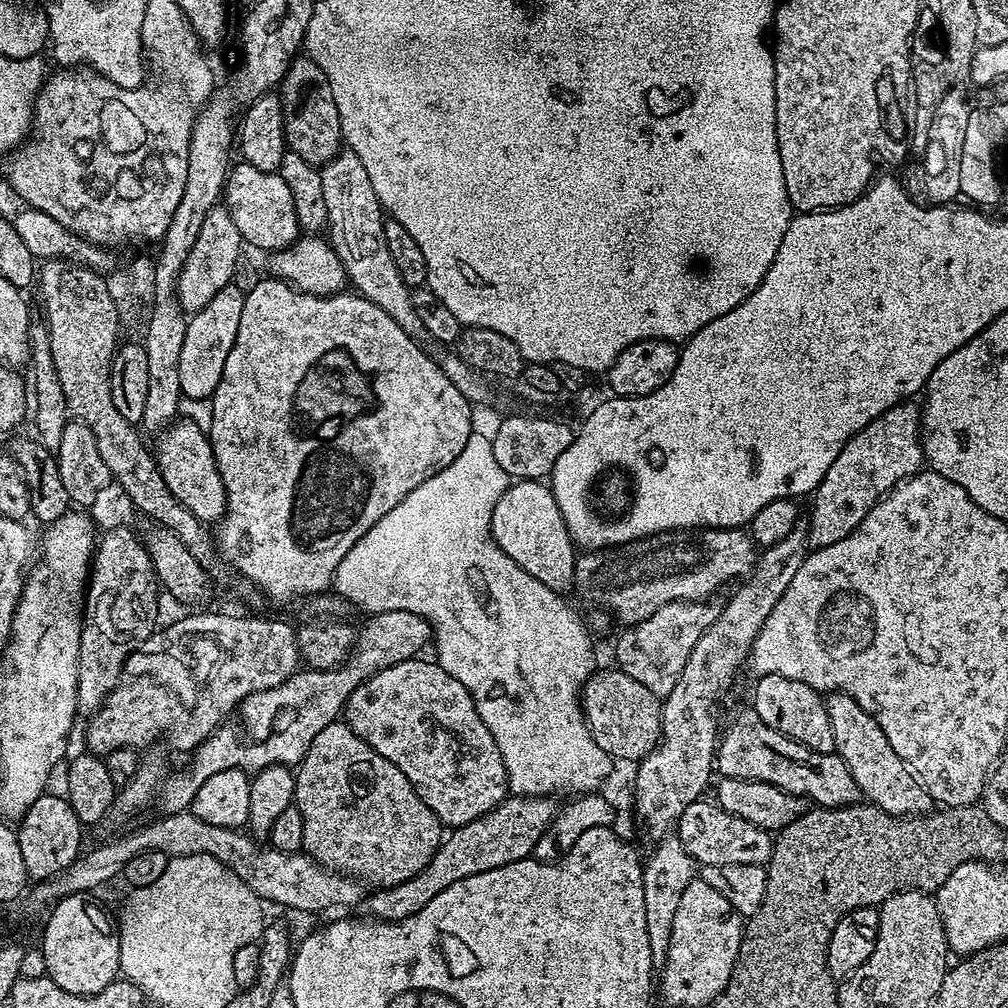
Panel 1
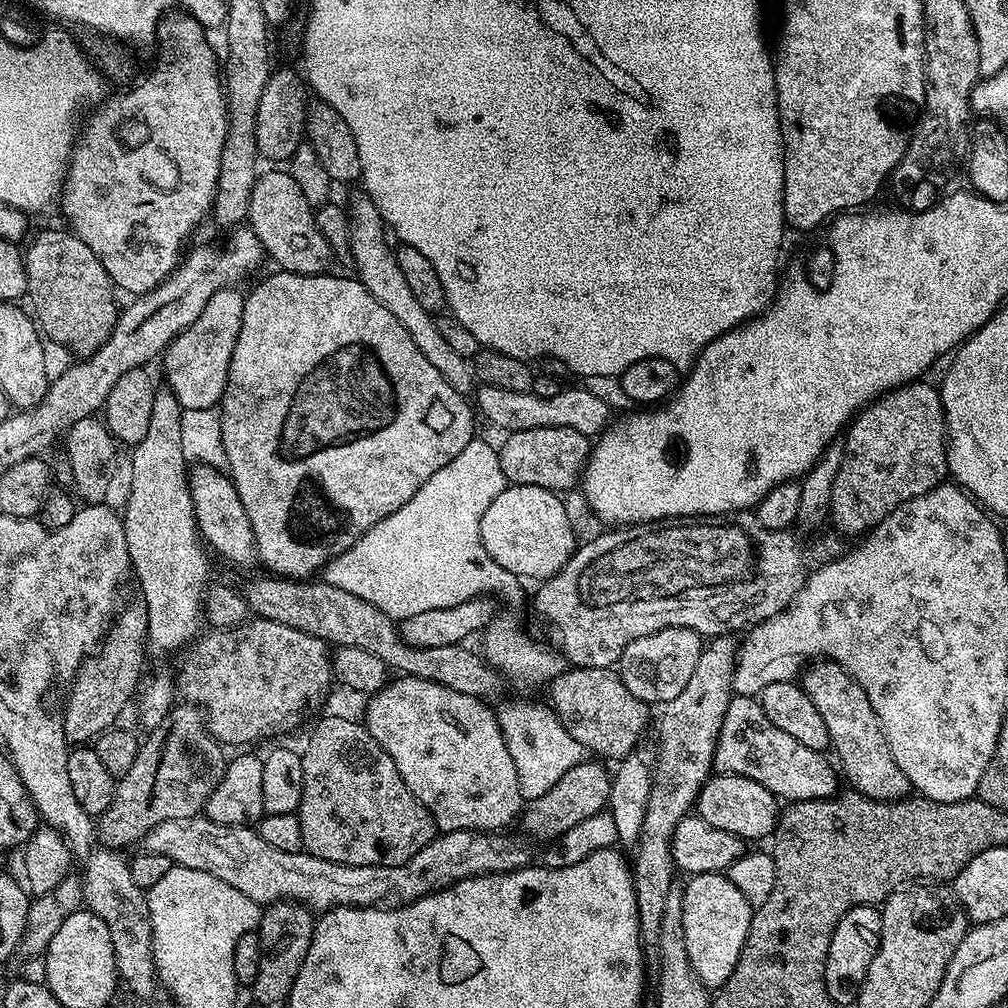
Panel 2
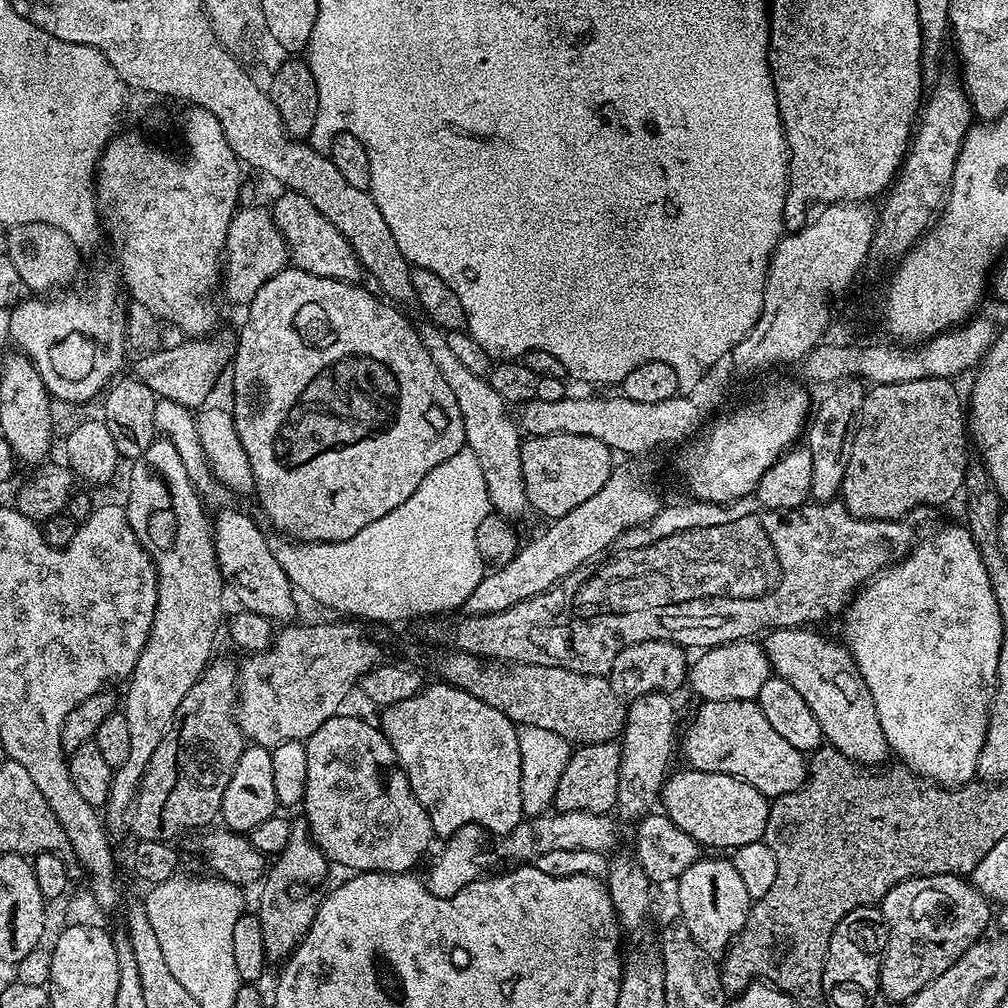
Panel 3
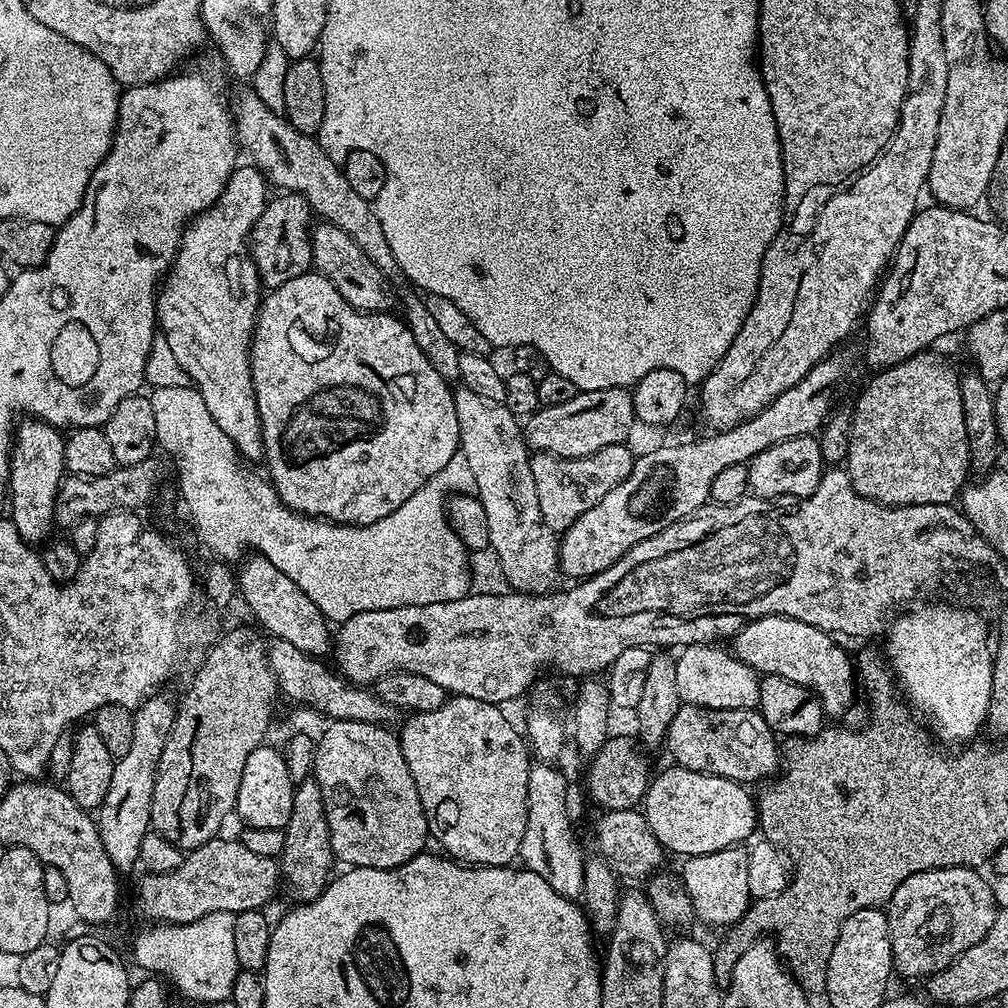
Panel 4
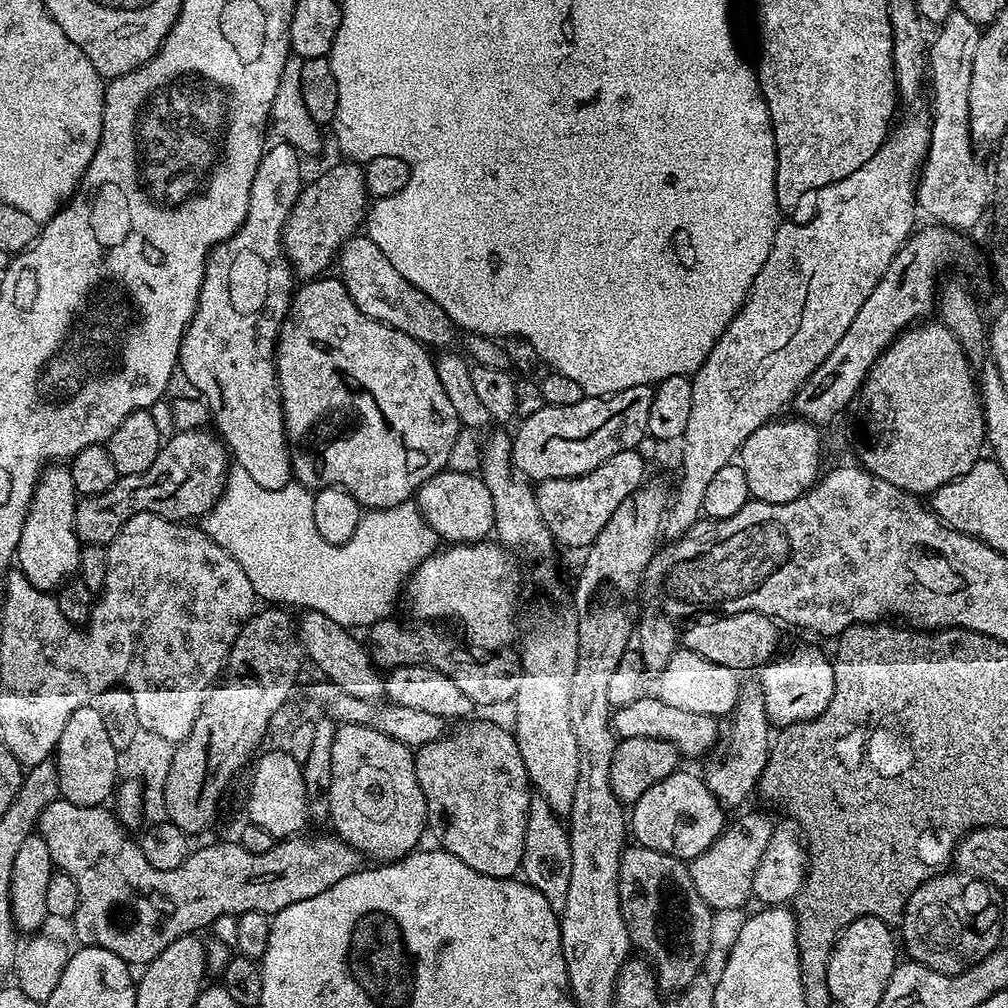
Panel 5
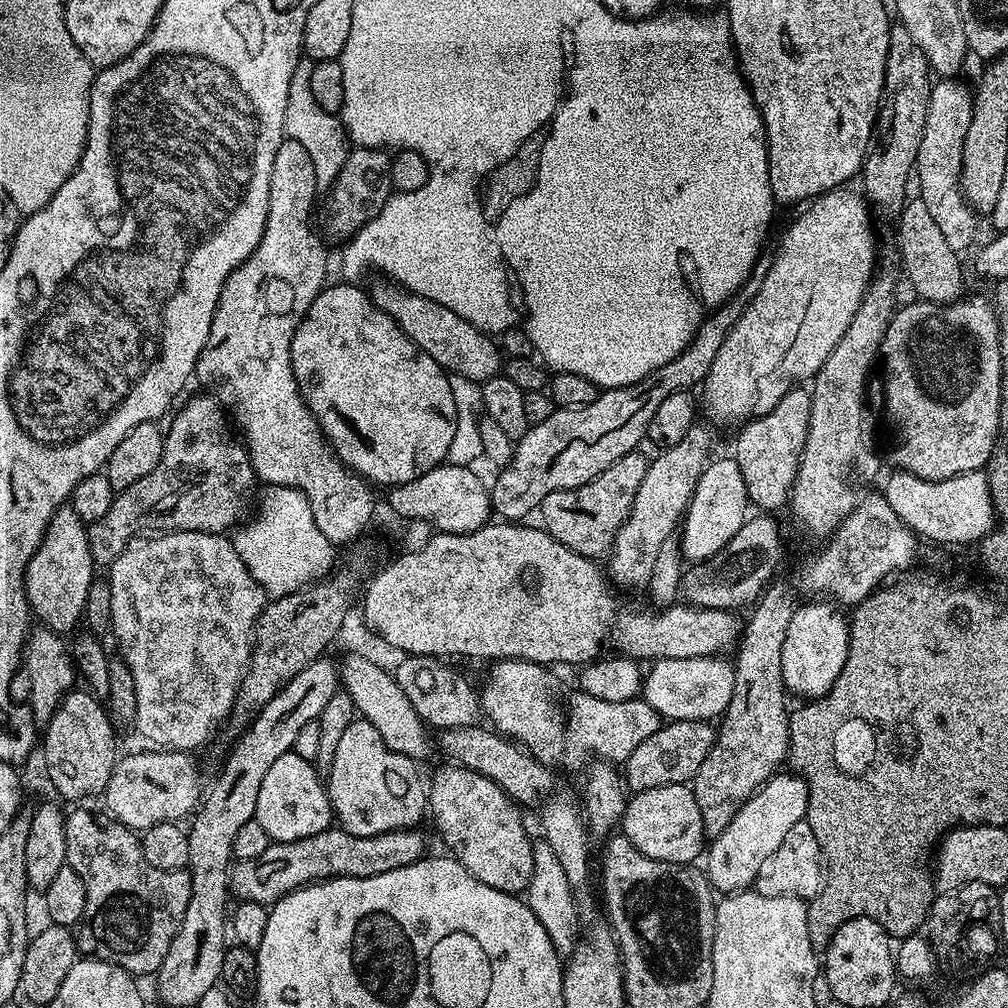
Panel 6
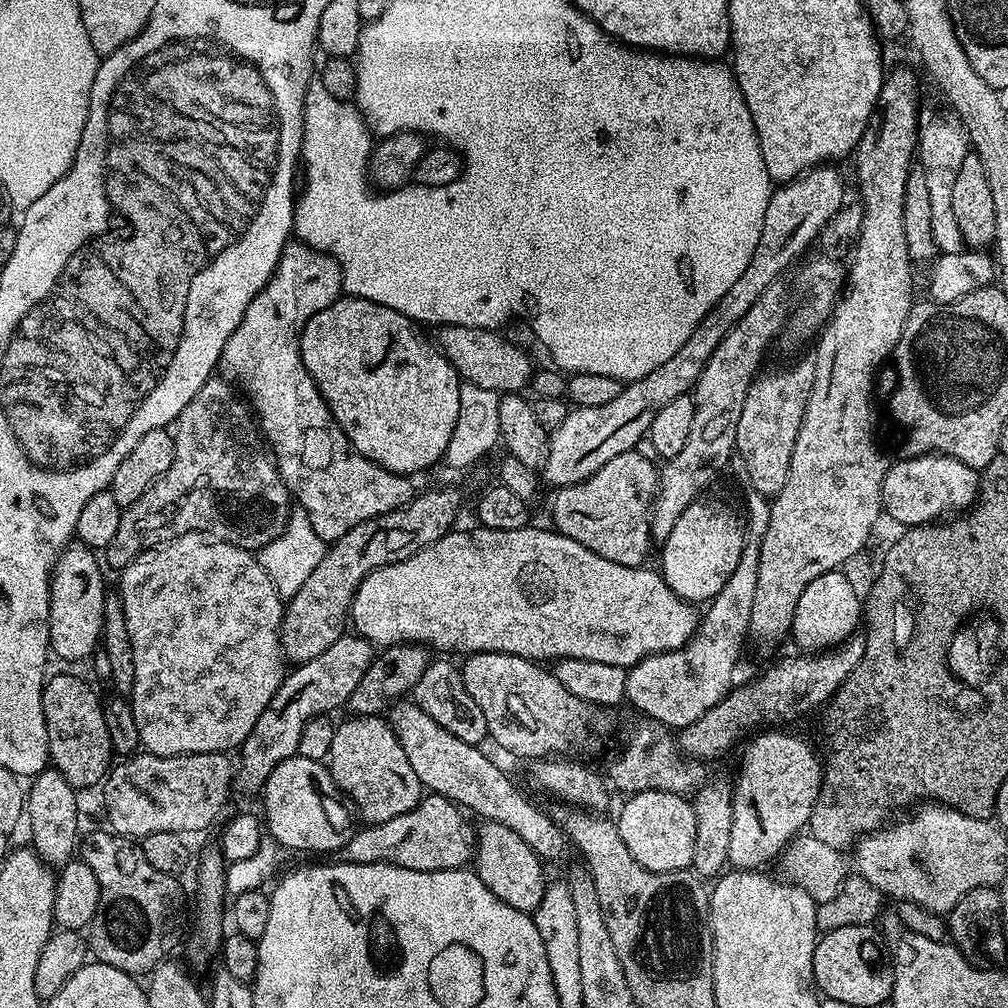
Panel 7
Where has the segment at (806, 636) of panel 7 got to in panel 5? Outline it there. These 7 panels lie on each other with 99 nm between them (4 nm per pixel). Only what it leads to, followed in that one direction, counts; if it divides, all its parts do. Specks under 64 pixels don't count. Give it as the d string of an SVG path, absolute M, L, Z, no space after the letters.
M796 648L789 656L782 656L769 660L758 672L768 722L777 729L818 718L818 714L830 706L830 698L834 698L836 689L832 660L824 657L818 649Z

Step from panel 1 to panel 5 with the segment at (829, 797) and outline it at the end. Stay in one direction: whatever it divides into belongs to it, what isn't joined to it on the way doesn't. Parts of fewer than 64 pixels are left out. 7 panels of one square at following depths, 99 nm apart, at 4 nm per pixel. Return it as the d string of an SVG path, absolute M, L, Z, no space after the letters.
M645 694L626 706L615 709L612 713L612 731L620 740L626 738L658 738L675 746L681 757L704 756L713 751L716 735L721 735L722 728L718 725L717 717L706 714L693 714L691 710L678 710L678 706L666 706L659 695Z

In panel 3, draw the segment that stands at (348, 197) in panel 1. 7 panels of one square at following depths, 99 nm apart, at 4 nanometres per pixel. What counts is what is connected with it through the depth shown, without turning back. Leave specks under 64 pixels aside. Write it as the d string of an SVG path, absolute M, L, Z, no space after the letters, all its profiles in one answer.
M424 322L424 325L419 325L418 331L422 338L422 346L426 346L426 354L434 358L434 366L438 366L442 379L445 380L446 386L450 386L450 391L458 402L458 410L462 410L464 442L467 451L473 452L482 466L489 505L505 518L520 516L524 511L529 511L530 505L528 496L524 493L522 458L520 457L522 432L520 428L516 429L516 424L508 413L509 405L500 397L498 390L494 390L494 386L488 384L485 377L471 372L452 353L450 342L443 329L431 322Z

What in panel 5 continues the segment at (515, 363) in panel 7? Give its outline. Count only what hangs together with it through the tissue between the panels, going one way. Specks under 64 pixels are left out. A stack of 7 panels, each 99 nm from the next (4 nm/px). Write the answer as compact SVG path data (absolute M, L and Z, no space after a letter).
M357 234L346 241L338 253L340 272L338 279L344 283L350 298L360 307L362 314L374 318L383 324L389 324L394 330L414 338L422 345L436 350L449 347L454 333L454 325L446 310L442 310L422 290L415 288L398 270L394 270L390 258L378 250L378 246L367 234Z

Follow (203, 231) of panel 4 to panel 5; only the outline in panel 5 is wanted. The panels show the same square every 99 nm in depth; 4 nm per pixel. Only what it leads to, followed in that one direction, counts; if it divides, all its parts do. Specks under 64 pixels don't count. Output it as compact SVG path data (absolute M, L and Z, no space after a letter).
M283 142L273 143L271 145L270 156L272 152L272 164L265 163L261 171L254 174L254 182L250 186L250 206L248 207L248 217L244 220L244 225L236 231L229 240L223 240L221 244L216 245L208 254L208 259L204 261L204 284L200 288L200 302L196 305L196 313L193 314L191 322L188 323L188 329L184 332L180 340L180 359L178 368L200 391L201 397L206 401L210 409L210 420L218 433L219 439L226 445L235 467L246 470L258 486L266 486L266 490L278 490L285 488L293 479L292 475L292 455L288 453L288 436L284 432L284 411L280 405L280 387L276 377L276 340L280 337L280 325L284 323L288 308L292 304L294 295L294 269L288 262L288 257L284 255L282 247L282 237L284 235L284 223L288 220L288 215L292 212L296 200L300 197L302 179L300 180L300 160L301 153L291 148L289 144Z

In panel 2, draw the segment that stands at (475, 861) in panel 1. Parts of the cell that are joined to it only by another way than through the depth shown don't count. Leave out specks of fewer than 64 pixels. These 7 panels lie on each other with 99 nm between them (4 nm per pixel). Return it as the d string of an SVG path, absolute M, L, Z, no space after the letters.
M586 758L578 766L574 766L574 770L566 770L566 774L558 778L556 785L546 790L546 794L527 801L518 820L518 824L524 827L525 834L533 836L536 840L552 842L574 826L578 826L578 822L605 811L608 808L608 795L612 789L612 777L609 769L606 770L603 766L605 767L603 763L595 759Z

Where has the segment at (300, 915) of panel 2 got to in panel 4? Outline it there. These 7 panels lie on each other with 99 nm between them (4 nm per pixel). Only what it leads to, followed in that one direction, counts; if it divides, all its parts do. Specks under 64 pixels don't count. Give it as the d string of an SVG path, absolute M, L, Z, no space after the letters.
M315 778L296 785L294 806L290 806L290 822L283 830L284 853L278 858L279 875L283 883L284 880L288 883L288 892L296 902L317 900L330 883L334 857L330 846L330 826L326 822L326 806L322 802L322 786L318 786Z

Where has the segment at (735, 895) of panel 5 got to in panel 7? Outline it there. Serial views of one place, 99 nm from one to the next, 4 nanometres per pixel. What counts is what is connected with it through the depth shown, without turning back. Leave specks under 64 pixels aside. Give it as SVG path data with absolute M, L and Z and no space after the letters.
M780 730L768 731L772 732L761 731L759 734L756 734L761 734L761 736L754 737L753 740L745 746L744 757L740 760L740 777L734 780L734 787L732 789L732 825L730 826L730 848L728 850L727 863L736 870L760 870L768 866L764 864L770 863L771 860L773 863L773 861L779 857L780 853L783 852L784 848L787 846L788 841L807 825L814 802L820 793L820 780L824 776L821 757L819 755L816 757L815 750L812 749L802 737L795 736L792 732L776 732Z

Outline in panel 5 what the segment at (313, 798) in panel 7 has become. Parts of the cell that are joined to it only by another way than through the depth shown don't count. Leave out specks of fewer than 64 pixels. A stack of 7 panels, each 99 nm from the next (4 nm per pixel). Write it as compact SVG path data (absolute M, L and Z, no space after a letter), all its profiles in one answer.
M283 747L276 748L273 752L261 751L255 757L256 766L252 770L252 781L248 784L248 817L253 824L262 826L271 836L287 838L305 831L304 823L309 823L308 795L306 782L302 782L301 764Z

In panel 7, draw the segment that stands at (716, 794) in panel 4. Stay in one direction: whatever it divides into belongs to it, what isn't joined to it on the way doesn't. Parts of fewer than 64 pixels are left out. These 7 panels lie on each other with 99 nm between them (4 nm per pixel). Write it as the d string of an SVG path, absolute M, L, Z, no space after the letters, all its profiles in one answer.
M646 790L633 792L625 800L628 801L620 808L616 829L618 834L622 834L622 842L626 842L626 850L634 854L634 862L655 872L683 872L691 869L694 858L694 810L691 799L662 790Z

